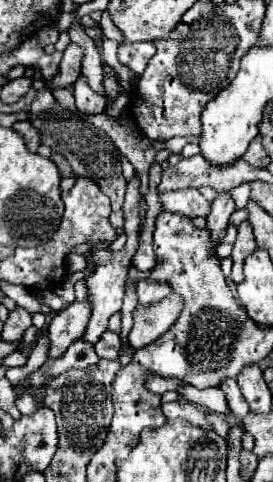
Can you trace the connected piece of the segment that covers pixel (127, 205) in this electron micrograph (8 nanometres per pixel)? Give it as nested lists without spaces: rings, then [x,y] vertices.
[[[134,178],[132,182],[128,182],[128,190],[126,190],[126,200],[124,200],[124,218],[126,218],[126,224],[124,224],[124,232],[126,232],[126,246],[118,252],[110,252],[110,250],[94,250],[92,252],[92,260],[94,264],[94,272],[86,278],[86,288],[88,288],[88,300],[90,300],[90,308],[92,308],[92,316],[90,316],[90,322],[86,326],[86,332],[82,334],[82,340],[84,342],[90,342],[90,344],[96,344],[102,336],[102,332],[106,332],[106,326],[108,326],[108,318],[120,310],[122,306],[122,298],[124,298],[124,284],[126,284],[126,272],[128,272],[128,266],[132,264],[132,258],[134,258],[134,252],[138,248],[138,224],[140,224],[140,218],[138,218],[138,200],[142,198],[140,192],[138,192],[138,178]]]

